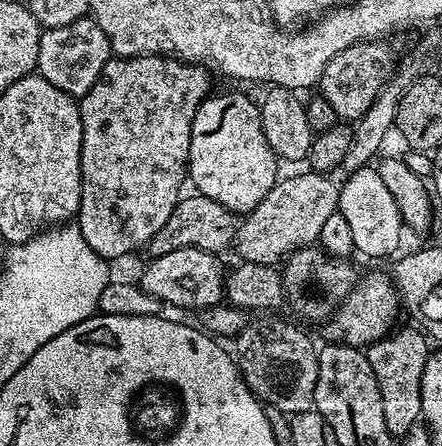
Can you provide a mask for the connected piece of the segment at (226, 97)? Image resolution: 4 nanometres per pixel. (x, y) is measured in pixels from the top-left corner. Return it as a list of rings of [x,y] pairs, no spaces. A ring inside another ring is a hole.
[[[217,93],[206,97],[205,102],[195,111],[195,123],[191,123],[191,143],[189,144],[188,180],[200,196],[215,199],[215,203],[223,203],[233,213],[244,215],[259,204],[275,187],[279,180],[277,165],[279,158],[271,151],[267,143],[267,135],[263,135],[261,110],[256,100],[252,101],[245,93]]]

